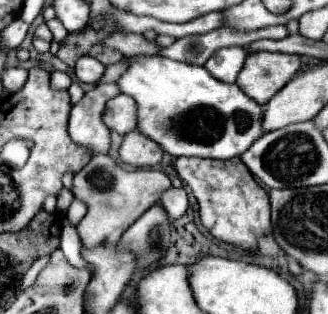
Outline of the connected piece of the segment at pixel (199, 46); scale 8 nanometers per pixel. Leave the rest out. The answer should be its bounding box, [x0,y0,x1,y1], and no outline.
[160,26,288,66]

